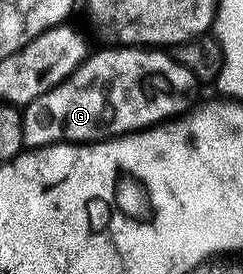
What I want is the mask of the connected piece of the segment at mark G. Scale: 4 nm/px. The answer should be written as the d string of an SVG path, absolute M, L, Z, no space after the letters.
M101 48L98 54L90 53L85 61L73 71L69 77L64 78L58 86L52 86L43 96L39 96L28 106L24 107L21 115L21 140L26 147L36 148L39 146L51 146L58 142L72 142L74 144L88 144L91 142L104 142L110 138L116 138L123 134L131 134L139 130L156 126L166 120L172 120L188 111L191 103L189 97L193 94L195 79L183 64L179 64L168 52L161 48Z

